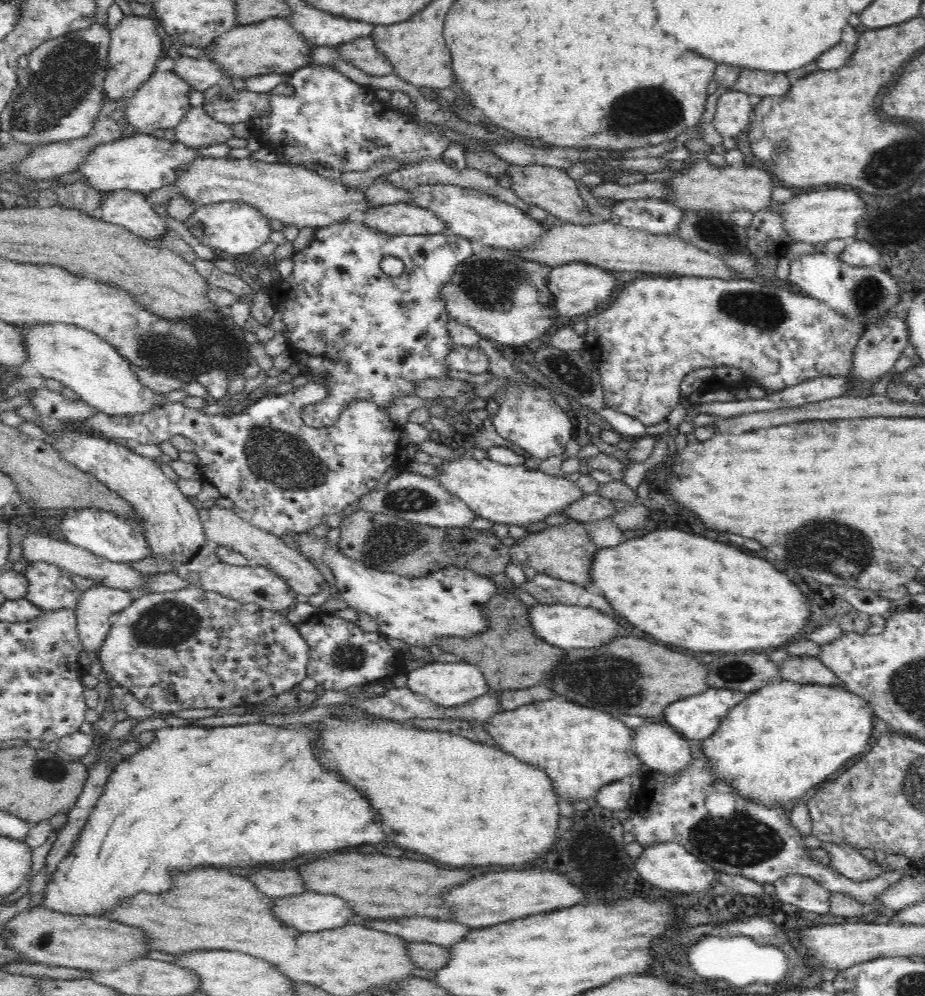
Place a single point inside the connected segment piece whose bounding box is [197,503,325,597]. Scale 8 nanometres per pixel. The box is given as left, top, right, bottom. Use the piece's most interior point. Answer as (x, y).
(223, 526)

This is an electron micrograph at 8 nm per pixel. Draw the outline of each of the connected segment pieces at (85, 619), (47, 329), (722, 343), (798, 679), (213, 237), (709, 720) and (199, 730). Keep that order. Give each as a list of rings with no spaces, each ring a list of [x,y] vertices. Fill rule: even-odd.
[[[102,584],[83,592],[81,605],[77,608],[77,629],[89,658],[96,659],[113,628],[112,616],[129,609],[136,595],[127,590],[110,588]]]
[[[44,325],[23,329],[25,329],[26,335],[28,335],[30,338],[29,362],[35,366],[37,372],[46,378],[54,378],[59,380],[64,387],[68,387],[74,390],[80,395],[79,400],[86,403],[90,410],[95,412],[95,414],[102,413],[111,417],[138,417],[142,416],[143,414],[154,413],[156,409],[165,409],[165,406],[171,403],[164,395],[166,393],[165,391],[152,390],[149,386],[145,385],[145,382],[141,381],[140,370],[137,370],[138,366],[135,366],[125,356],[120,355],[120,353],[114,349],[114,346],[111,346],[108,342],[102,341],[102,338],[99,338],[96,334],[93,334],[90,331],[84,329],[79,329],[78,327],[72,325]]]
[[[672,276],[672,278],[636,278],[632,282],[628,282],[624,286],[624,290],[618,292],[616,300],[606,310],[598,312],[596,316],[590,316],[586,320],[586,326],[587,329],[583,337],[584,348],[596,362],[596,370],[601,376],[606,404],[611,406],[616,412],[623,412],[637,418],[650,431],[656,429],[659,423],[663,423],[663,420],[666,420],[665,417],[679,403],[680,395],[682,395],[681,384],[686,375],[692,370],[710,366],[734,366],[753,376],[761,386],[779,391],[813,378],[842,377],[850,368],[852,352],[862,336],[858,328],[854,328],[854,325],[846,324],[846,321],[842,320],[838,313],[830,311],[828,306],[820,305],[818,301],[806,295],[803,297],[796,295],[785,287],[764,286],[764,284],[758,284],[753,280],[741,278],[720,279],[694,276],[682,276],[682,278],[678,278],[678,276]]]
[[[793,656],[784,661],[781,670],[784,670],[786,680],[798,684],[811,684],[811,686],[830,686],[846,690],[846,683],[828,668],[820,659]]]
[[[224,202],[213,205],[202,206],[201,209],[196,209],[195,212],[184,222],[185,226],[193,233],[193,236],[207,246],[212,251],[220,250],[226,254],[247,255],[257,253],[257,249],[263,244],[269,242],[270,234],[273,232],[270,221],[264,219],[262,214],[251,209],[242,203]]]
[[[710,688],[697,697],[670,704],[661,721],[678,731],[685,739],[704,740],[720,726],[722,720],[748,698],[748,693]]]
[[[262,723],[225,727],[166,727],[157,730],[154,734],[153,742],[149,746],[143,749],[140,748],[139,752],[136,752],[134,755],[125,756],[112,771],[104,792],[100,795],[92,812],[90,812],[90,817],[86,825],[80,831],[78,838],[74,840],[72,848],[70,848],[67,855],[57,864],[56,869],[51,874],[51,879],[45,886],[42,904],[39,908],[46,909],[46,912],[66,914],[66,916],[72,917],[106,918],[106,916],[116,913],[118,909],[125,908],[126,905],[129,905],[130,901],[133,901],[134,897],[140,897],[142,893],[146,893],[146,896],[158,897],[158,900],[165,900],[165,896],[173,892],[174,885],[177,885],[174,884],[174,874],[188,874],[188,872],[198,870],[198,868],[224,868],[224,866],[252,868],[252,866],[286,864],[286,862],[292,862],[292,860],[298,860],[298,858],[302,858],[302,860],[304,860],[304,858],[316,858],[316,856],[322,856],[324,852],[336,852],[336,850],[342,850],[342,848],[352,848],[352,846],[360,846],[360,844],[368,844],[368,842],[372,842],[372,844],[374,844],[374,842],[380,842],[380,840],[382,840],[382,830],[378,830],[378,826],[374,826],[374,818],[370,818],[370,810],[366,810],[366,802],[362,802],[362,796],[360,796],[360,794],[354,794],[354,790],[350,790],[350,786],[342,786],[342,782],[338,782],[338,778],[334,778],[334,774],[322,774],[322,766],[318,766],[318,762],[314,762],[314,754],[310,754],[308,748],[310,748],[310,746],[306,746],[306,730],[290,730],[290,728],[280,730],[280,728],[270,728],[270,726],[266,726]],[[244,826],[250,826],[250,832],[240,832]]]

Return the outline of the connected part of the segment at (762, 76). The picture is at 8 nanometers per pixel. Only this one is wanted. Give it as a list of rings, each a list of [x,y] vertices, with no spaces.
[[[744,70],[740,78],[730,86],[730,90],[756,96],[782,96],[790,90],[788,78],[784,72],[764,70]]]

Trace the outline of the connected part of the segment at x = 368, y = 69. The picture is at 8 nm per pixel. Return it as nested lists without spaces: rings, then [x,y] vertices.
[[[369,36],[338,44],[332,49],[334,53],[338,53],[340,60],[353,64],[365,73],[374,76],[386,76],[393,73],[390,62],[386,61],[386,58],[374,48],[374,42],[370,42]]]

